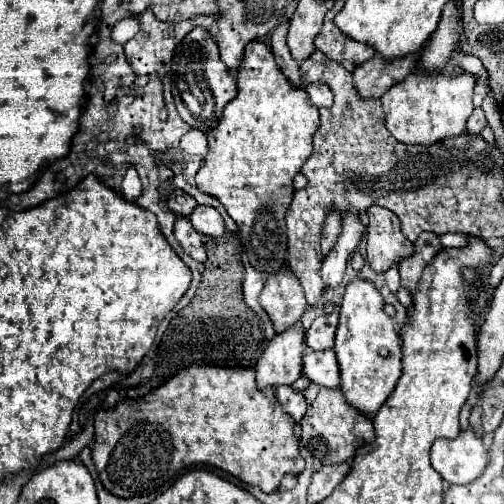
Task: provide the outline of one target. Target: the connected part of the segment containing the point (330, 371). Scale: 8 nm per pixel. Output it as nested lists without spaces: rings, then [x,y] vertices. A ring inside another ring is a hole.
[[[309,350],[303,356],[303,376],[323,388],[337,388],[339,386],[339,370],[337,358],[333,350],[323,350],[321,354]]]

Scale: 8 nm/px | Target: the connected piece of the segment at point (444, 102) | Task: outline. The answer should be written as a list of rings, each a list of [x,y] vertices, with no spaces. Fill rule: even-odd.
[[[449,70],[435,74],[409,74],[405,82],[399,82],[381,98],[387,130],[397,138],[397,142],[421,146],[431,146],[445,138],[455,138],[463,134],[467,118],[473,112],[473,86],[475,78],[467,72],[457,78],[453,78]]]

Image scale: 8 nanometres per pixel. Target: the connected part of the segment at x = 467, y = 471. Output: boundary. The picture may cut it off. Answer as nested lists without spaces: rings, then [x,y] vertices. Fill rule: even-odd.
[[[473,428],[463,430],[453,440],[435,440],[431,464],[449,484],[469,484],[487,468],[487,450]]]

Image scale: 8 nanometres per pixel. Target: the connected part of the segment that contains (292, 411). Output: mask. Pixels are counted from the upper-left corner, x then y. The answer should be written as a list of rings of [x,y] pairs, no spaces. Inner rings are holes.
[[[279,386],[277,388],[277,400],[281,404],[281,408],[299,424],[301,418],[305,416],[305,398],[301,394],[297,394],[291,386]]]

